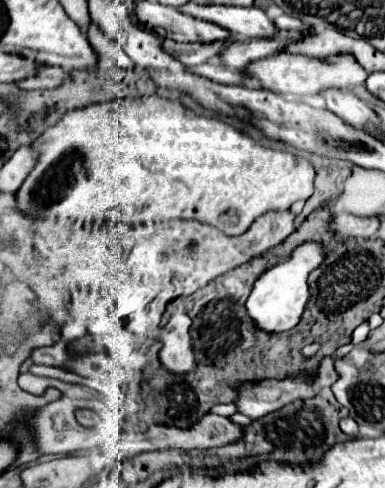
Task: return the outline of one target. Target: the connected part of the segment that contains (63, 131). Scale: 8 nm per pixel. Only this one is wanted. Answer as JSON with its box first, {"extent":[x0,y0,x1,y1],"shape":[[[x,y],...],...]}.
{"extent":[16,97,314,235],"shape":[[[142,97],[142,99],[114,99],[108,103],[96,103],[88,105],[84,109],[68,111],[60,123],[50,127],[42,139],[36,139],[32,143],[32,151],[36,153],[36,165],[30,171],[30,175],[24,179],[22,187],[16,193],[16,207],[22,215],[28,215],[32,219],[74,219],[82,221],[86,225],[102,225],[106,221],[110,223],[128,223],[128,225],[144,225],[148,221],[172,221],[172,219],[192,219],[200,223],[208,223],[210,227],[216,227],[224,235],[242,235],[248,231],[248,227],[264,213],[268,211],[280,211],[280,209],[290,209],[292,203],[296,201],[306,201],[312,191],[312,179],[314,179],[314,167],[302,159],[294,157],[288,151],[274,151],[259,143],[254,143],[252,139],[244,137],[240,131],[234,127],[212,119],[212,117],[198,117],[198,115],[186,115],[184,107],[174,101],[158,99],[158,97]]]}

